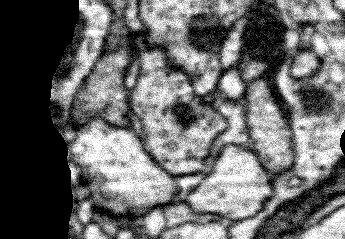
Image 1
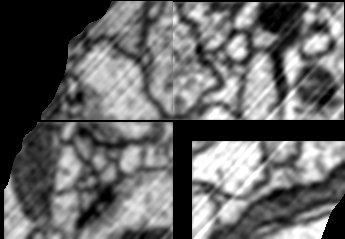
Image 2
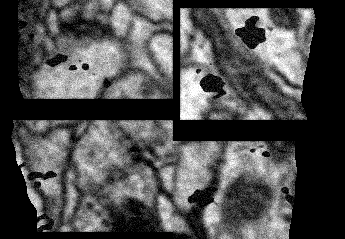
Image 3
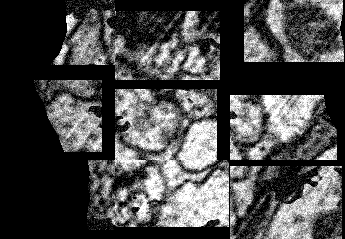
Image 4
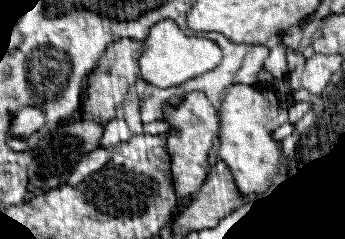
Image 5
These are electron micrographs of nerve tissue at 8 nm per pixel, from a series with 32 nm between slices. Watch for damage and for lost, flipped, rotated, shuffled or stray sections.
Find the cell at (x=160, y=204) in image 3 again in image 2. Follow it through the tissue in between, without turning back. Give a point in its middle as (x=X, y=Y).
(x=247, y=15)

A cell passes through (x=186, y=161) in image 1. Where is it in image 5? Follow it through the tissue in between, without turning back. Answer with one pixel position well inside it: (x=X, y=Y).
(x=193, y=124)

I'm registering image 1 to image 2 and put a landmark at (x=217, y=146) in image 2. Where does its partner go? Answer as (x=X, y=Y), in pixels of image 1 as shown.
(x=213, y=172)

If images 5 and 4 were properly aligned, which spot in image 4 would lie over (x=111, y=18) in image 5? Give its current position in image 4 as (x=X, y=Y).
(x=278, y=143)

